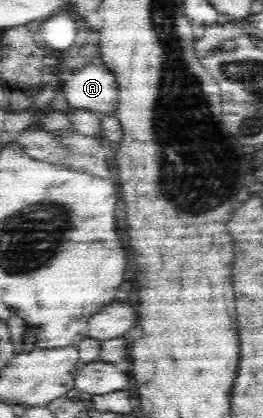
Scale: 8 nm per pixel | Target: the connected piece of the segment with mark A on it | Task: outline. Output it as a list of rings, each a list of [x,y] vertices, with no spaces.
[[[88,65],[69,73],[60,87],[70,107],[87,109],[98,117],[115,115],[118,85],[106,67]]]

